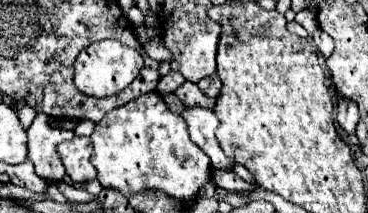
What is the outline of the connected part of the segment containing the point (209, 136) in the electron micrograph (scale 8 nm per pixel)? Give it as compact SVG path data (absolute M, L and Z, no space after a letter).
M186 108L182 112L182 118L188 124L188 132L190 132L190 140L196 142L196 146L200 146L212 160L212 168L216 170L224 170L230 172L232 166L236 164L234 158L228 158L220 146L220 142L216 140L216 128L220 124L220 120L216 118L216 114L212 110L206 108Z

